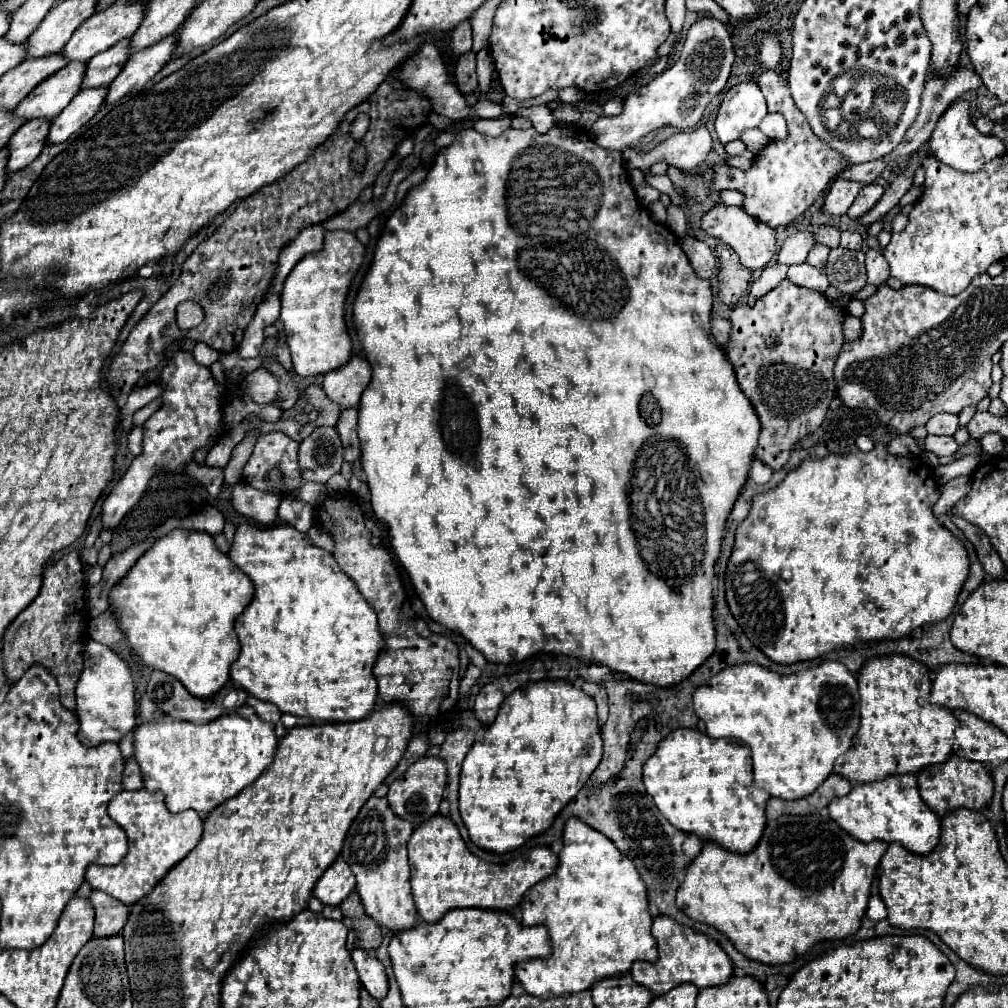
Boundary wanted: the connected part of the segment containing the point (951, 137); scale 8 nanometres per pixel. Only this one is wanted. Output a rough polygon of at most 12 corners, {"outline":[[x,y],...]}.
{"outline":[[968,102],[952,104],[930,138],[930,156],[976,172],[1004,142],[972,126]]}

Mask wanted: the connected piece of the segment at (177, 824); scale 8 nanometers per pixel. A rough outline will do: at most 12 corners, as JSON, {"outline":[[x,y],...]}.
{"outline":[[122,790],[108,814],[128,836],[86,880],[124,904],[148,896],[202,838],[194,810]]}

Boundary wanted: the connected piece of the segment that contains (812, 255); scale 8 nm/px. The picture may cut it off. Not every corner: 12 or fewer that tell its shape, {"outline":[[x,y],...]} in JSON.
{"outline":[[814,244],[806,262],[810,266],[826,266],[828,250],[822,244]]}

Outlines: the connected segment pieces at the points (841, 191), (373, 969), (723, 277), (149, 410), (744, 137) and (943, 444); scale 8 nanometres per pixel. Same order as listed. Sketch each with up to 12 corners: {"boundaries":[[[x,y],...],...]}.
{"boundaries":[[[836,178],[822,212],[844,216],[862,186]],[[366,950],[352,960],[362,986],[374,1000],[388,994],[382,962]],[[718,242],[718,298],[736,306],[752,272],[728,244]],[[152,400],[134,414],[134,424],[142,426],[158,408],[162,400]],[[758,128],[747,129],[739,138],[754,154],[772,140]],[[932,436],[924,450],[942,458],[952,456],[958,444],[952,436]]]}

